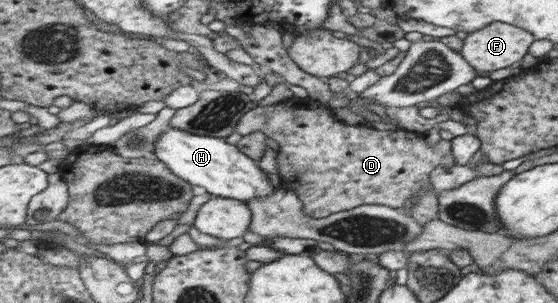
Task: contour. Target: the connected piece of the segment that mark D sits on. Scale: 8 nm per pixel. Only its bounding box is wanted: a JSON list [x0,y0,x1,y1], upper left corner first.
[235,96,455,219]

